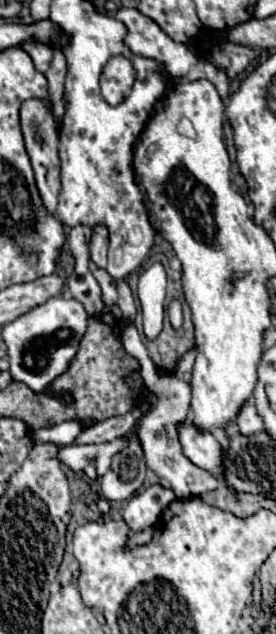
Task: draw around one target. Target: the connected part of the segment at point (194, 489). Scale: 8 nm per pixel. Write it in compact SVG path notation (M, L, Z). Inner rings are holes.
M127 326L121 332L123 338L123 346L125 350L135 356L141 364L141 376L145 386L157 396L157 404L155 408L139 422L137 434L139 440L143 444L143 452L145 452L145 460L147 466L163 480L167 480L171 484L171 490L175 492L177 498L189 498L189 496L197 496L209 490L215 490L219 486L219 482L205 470L197 468L189 458L185 458L185 454L181 452L181 444L179 444L179 424L187 418L189 414L189 398L191 398L191 390L189 384L175 378L175 376L167 376L167 374L159 374L155 364L151 362L151 358L147 356L147 350L135 330L135 326Z

